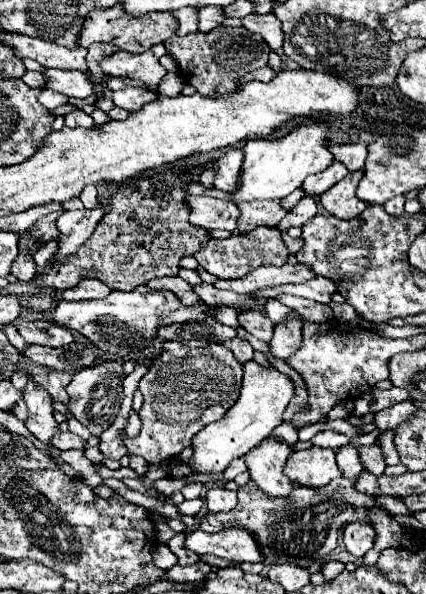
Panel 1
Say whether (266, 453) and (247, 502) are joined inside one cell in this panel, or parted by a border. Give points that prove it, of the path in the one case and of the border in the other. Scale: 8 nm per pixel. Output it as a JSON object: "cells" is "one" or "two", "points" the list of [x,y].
{"cells":"two","points":[[251,480],[257,486],[257,490],[260,490],[261,494],[265,495],[265,498],[270,499],[288,498],[295,489],[295,486]]}

